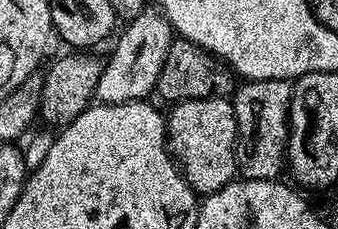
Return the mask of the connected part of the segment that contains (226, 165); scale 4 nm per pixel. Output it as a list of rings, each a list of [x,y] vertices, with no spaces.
[[[231,98],[183,99],[166,115],[168,149],[197,196],[207,197],[237,178],[236,118]]]

